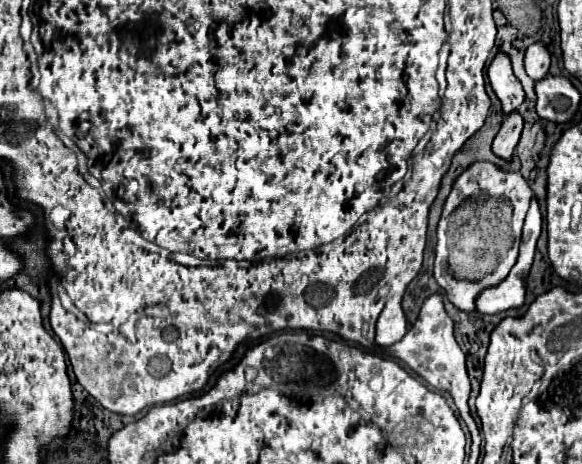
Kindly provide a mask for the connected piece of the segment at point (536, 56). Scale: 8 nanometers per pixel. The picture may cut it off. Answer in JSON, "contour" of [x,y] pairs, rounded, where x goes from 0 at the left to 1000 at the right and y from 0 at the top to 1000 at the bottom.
{"contour":[[[912,95],[905,103],[905,116],[902,116],[902,151],[905,151],[905,164],[916,168],[919,177],[933,172],[943,155],[943,112],[933,95]]]}

